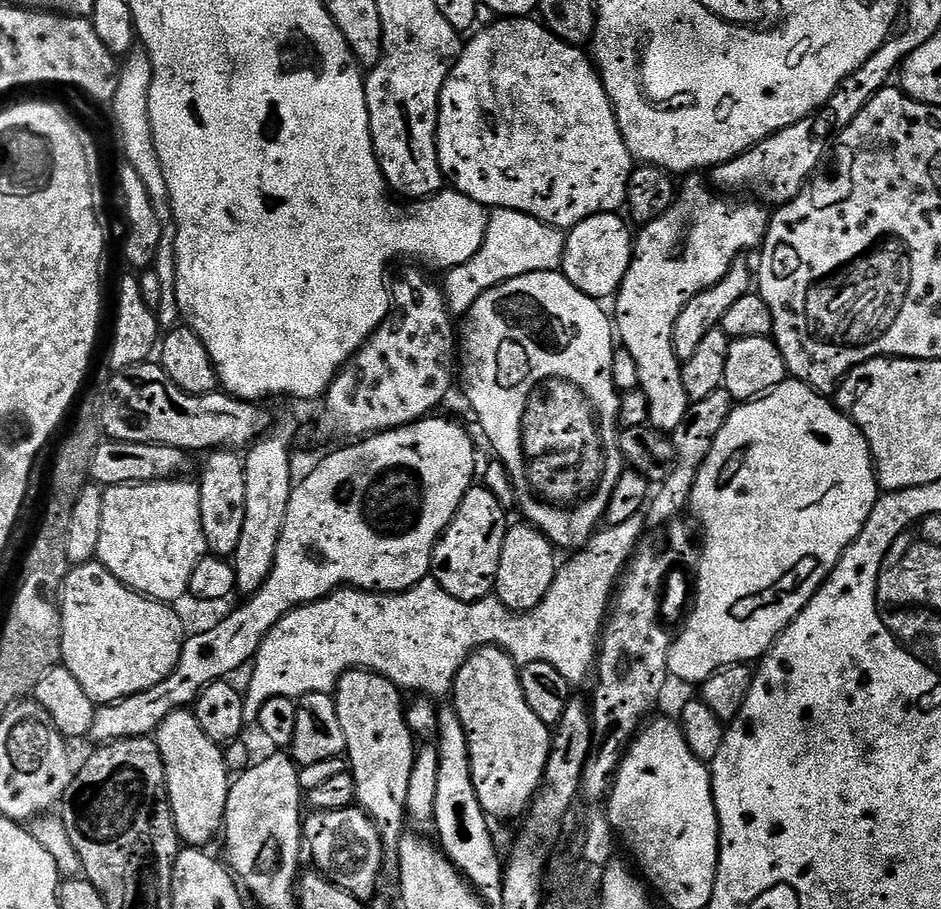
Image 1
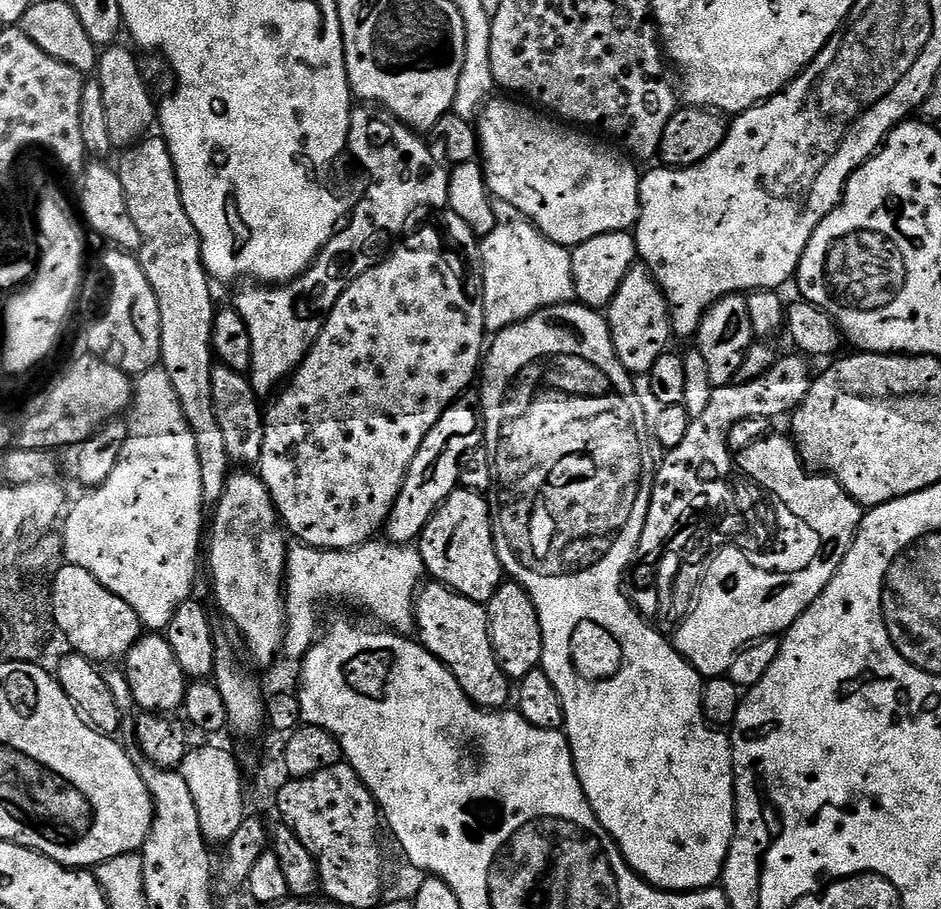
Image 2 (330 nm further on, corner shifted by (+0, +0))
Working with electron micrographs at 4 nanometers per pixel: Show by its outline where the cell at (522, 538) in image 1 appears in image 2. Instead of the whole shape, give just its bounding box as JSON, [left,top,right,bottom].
[486,582,544,682]

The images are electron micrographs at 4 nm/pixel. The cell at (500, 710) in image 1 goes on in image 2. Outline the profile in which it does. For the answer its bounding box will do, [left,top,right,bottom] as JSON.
[414,582,510,710]

